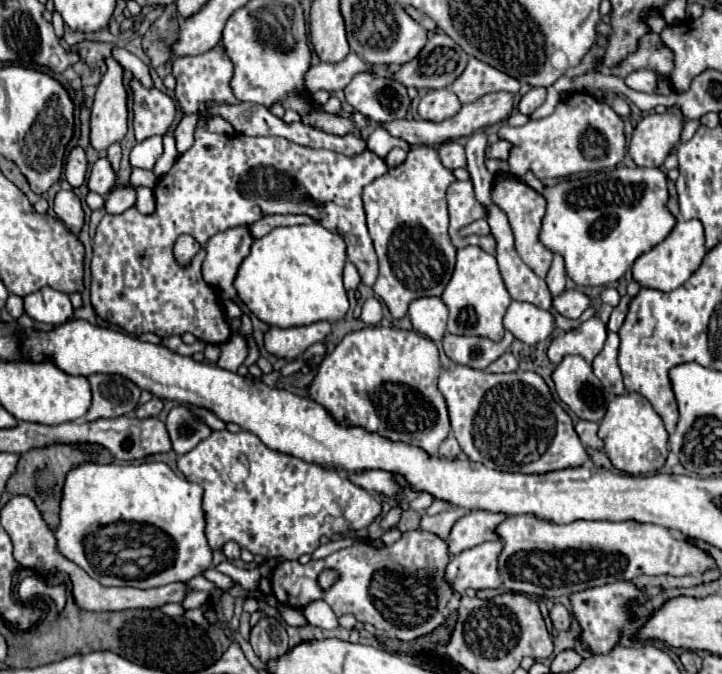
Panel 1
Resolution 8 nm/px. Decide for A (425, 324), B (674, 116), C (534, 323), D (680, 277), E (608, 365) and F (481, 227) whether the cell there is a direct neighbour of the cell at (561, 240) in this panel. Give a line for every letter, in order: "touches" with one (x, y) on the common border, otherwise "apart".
A: apart
B: touches (645, 167)
C: apart
D: touches (655, 245)
E: apart
F: apart

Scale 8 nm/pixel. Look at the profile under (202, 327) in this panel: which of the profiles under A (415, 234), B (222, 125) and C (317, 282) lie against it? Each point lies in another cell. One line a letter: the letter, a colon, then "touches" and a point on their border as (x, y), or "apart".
A: touches (367, 225)
B: touches (214, 132)
C: touches (339, 234)

